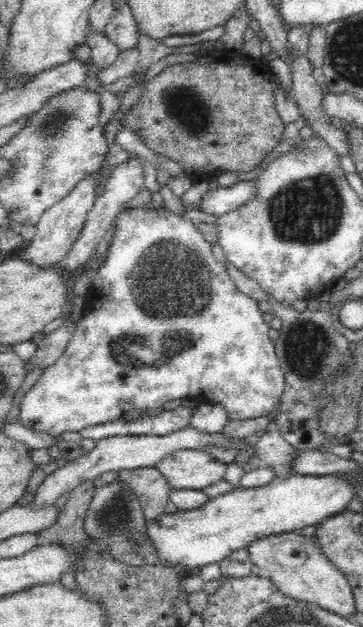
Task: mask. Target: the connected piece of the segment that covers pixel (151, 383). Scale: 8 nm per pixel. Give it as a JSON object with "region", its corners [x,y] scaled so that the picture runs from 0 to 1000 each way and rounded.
{"region":[[[408,327],[339,332],[311,352],[306,362],[311,360],[295,408],[275,416],[253,455],[267,485],[256,486],[256,477],[251,483],[240,480],[240,490],[234,490],[240,499],[215,514],[174,566],[146,582],[121,589],[107,608],[63,632],[52,644],[55,673],[96,687],[121,687],[160,697],[176,687],[218,687],[240,678],[273,678],[273,675],[344,668],[372,652],[388,654],[391,659],[435,657],[460,640],[479,636],[521,636],[529,641],[570,636],[579,641],[606,643],[628,656],[636,670],[691,668],[691,665],[719,665],[749,657],[780,625],[785,604],[774,584],[769,584],[769,574],[758,568],[755,550],[736,536],[741,518],[725,512],[722,498],[708,491],[711,480],[691,478],[689,474],[661,467],[625,437],[617,423],[598,419],[581,391],[570,388],[532,352],[504,343],[479,341],[455,330]]]}

